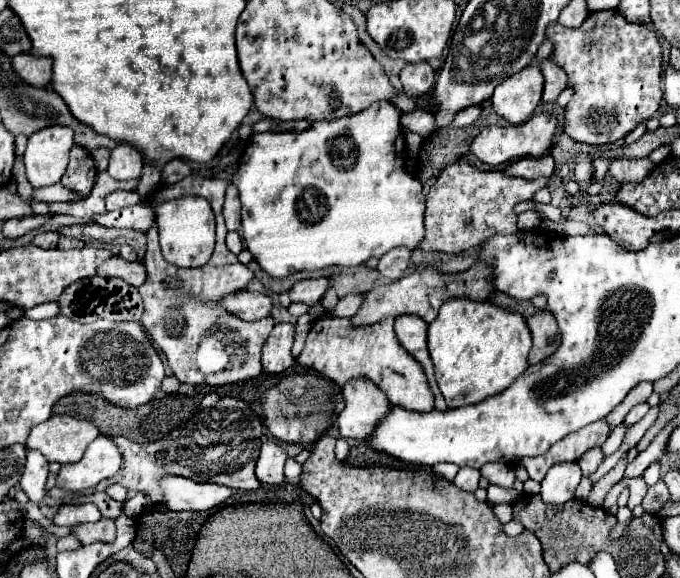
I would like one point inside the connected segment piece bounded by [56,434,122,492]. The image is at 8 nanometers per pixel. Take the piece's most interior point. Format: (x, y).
(102, 459)

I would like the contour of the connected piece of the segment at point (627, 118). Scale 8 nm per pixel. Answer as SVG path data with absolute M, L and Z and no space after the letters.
M618 10L592 12L580 28L566 28L558 22L546 28L546 40L552 42L550 58L568 74L568 86L574 88L572 100L564 108L564 132L584 144L602 146L622 140L640 122L646 122L660 108L662 90L662 48L656 32L642 22L628 22Z

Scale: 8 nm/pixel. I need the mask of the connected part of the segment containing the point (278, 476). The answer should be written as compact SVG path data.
M264 442L256 462L256 478L262 484L282 484L284 462L286 462L284 448L280 448L276 442Z

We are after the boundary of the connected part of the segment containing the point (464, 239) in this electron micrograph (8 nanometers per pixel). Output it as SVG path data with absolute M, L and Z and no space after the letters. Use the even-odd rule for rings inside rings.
M458 160L444 168L438 176L436 184L428 192L426 200L426 236L420 244L424 252L444 252L444 254L462 254L468 248L482 244L486 238L494 234L510 234L518 230L518 214L514 206L522 200L532 200L534 192L540 188L552 186L556 178L564 180L568 176L568 164L556 168L550 178L536 178L534 182L526 182L524 178L514 178L504 172L492 170L482 172L476 166L470 166L466 160Z

